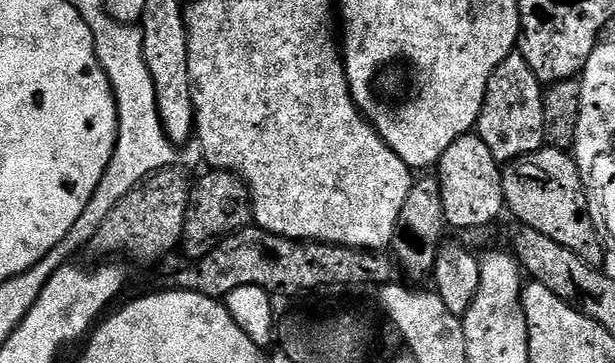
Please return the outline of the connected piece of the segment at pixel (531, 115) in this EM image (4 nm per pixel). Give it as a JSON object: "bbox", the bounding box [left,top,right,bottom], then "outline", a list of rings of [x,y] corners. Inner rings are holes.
{"bbox":[475,50,545,162],"outline":[[[513,50],[494,70],[484,95],[480,117],[476,119],[475,131],[486,142],[490,154],[498,162],[516,160],[545,147],[544,139],[544,93],[542,83],[519,50]]]}

